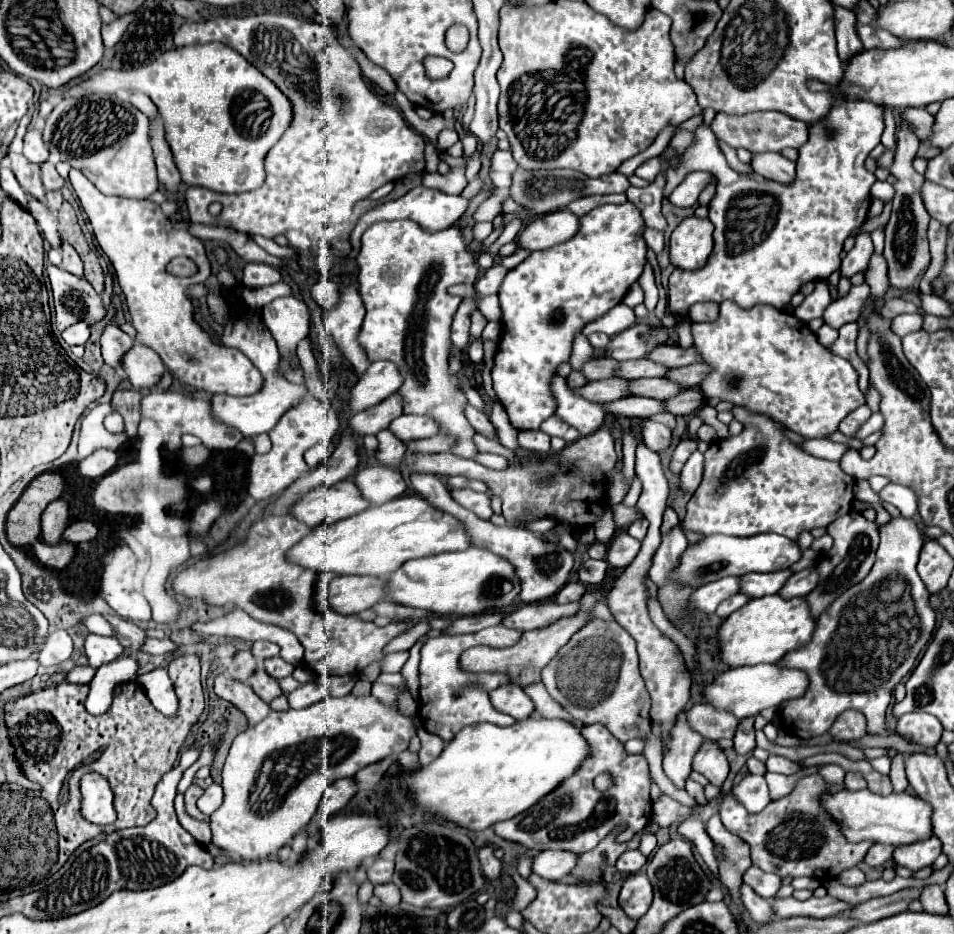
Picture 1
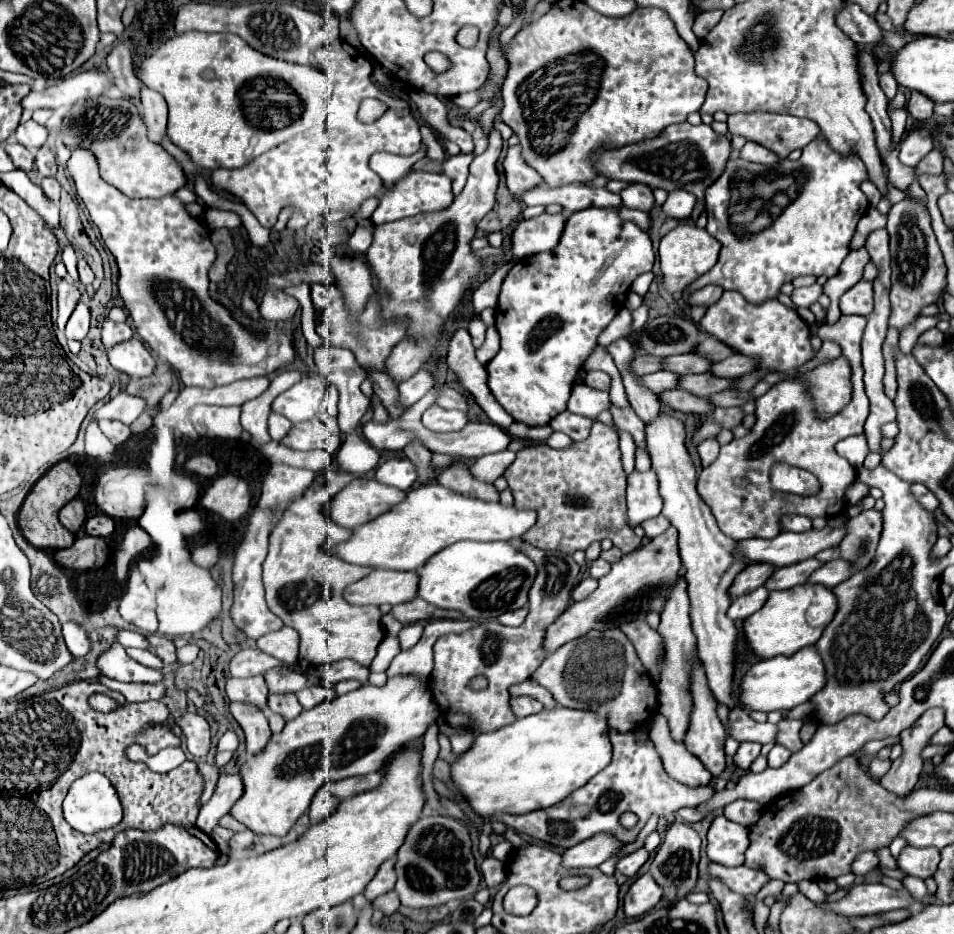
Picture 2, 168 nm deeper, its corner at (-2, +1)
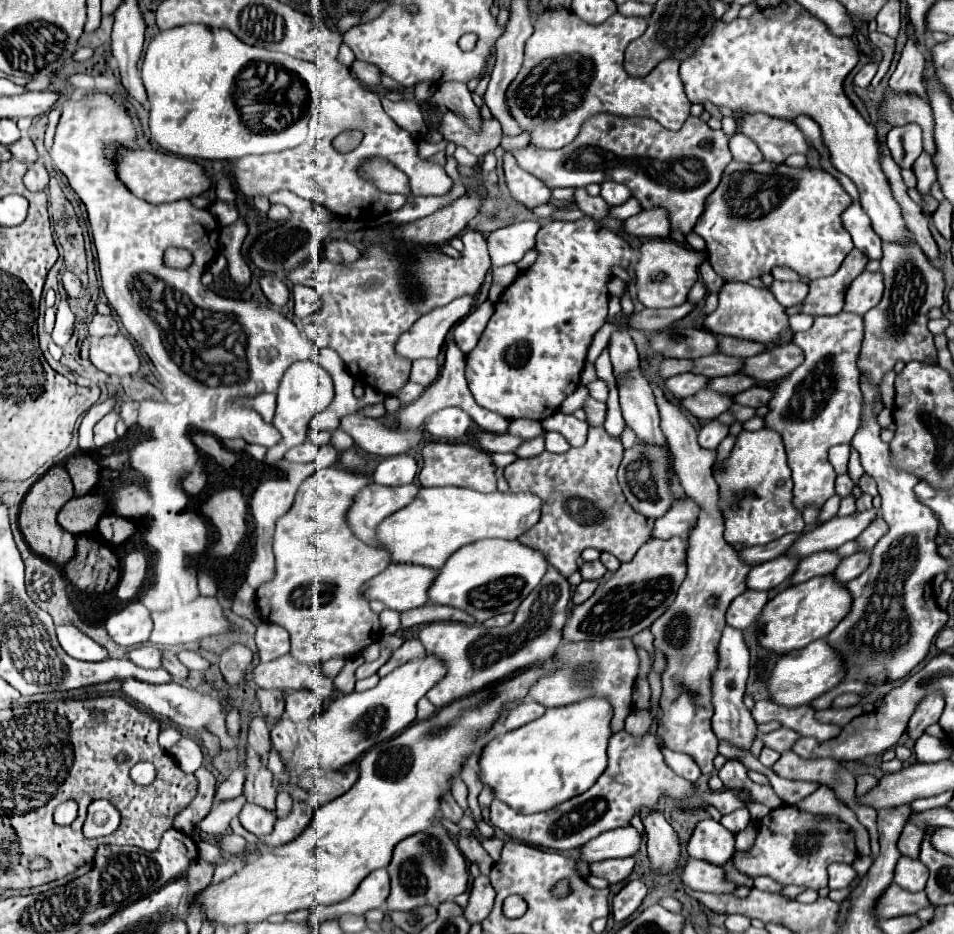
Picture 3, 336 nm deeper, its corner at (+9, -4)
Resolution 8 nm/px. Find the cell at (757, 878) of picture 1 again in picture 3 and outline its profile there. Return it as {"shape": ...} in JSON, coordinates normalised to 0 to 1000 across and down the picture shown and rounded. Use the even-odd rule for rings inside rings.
{"shape":[[[722,919],[716,927],[716,944],[726,953],[747,955],[747,957],[766,957],[770,946],[760,942],[760,934],[756,927],[747,927],[745,923]]]}

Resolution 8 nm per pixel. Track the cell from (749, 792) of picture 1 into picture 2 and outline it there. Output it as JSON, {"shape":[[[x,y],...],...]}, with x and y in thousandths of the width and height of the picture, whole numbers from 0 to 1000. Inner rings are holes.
{"shape":[[[776,855],[776,858],[769,858],[765,862],[759,864],[759,873],[765,877],[765,879],[771,879],[776,883],[790,883],[797,873],[799,873],[799,862],[797,860],[790,860],[790,858],[784,858],[784,855]]]}

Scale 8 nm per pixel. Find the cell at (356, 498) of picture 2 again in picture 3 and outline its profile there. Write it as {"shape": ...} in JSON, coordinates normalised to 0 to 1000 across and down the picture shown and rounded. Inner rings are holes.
{"shape":[[[387,518],[372,531],[372,540],[364,548],[364,559],[374,572],[376,578],[389,585],[397,585],[395,580],[395,563],[408,550],[416,548],[418,544],[433,537],[439,527],[439,518],[425,518],[425,520],[399,520]]]}

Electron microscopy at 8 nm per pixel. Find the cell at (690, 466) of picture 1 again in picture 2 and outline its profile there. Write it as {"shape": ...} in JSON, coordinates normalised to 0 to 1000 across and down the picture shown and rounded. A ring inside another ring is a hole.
{"shape":[[[742,470],[732,476],[732,487],[734,487],[736,500],[742,500],[753,489],[753,481],[755,481],[755,476],[751,470]]]}

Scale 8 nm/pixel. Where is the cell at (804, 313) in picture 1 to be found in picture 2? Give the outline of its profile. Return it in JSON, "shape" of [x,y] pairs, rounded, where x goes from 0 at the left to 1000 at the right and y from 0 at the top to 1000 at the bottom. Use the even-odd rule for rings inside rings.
{"shape":[[[857,303],[849,305],[849,307],[841,307],[841,309],[832,309],[830,314],[830,322],[834,329],[849,329],[851,324],[857,322],[857,318],[862,316],[862,307]]]}

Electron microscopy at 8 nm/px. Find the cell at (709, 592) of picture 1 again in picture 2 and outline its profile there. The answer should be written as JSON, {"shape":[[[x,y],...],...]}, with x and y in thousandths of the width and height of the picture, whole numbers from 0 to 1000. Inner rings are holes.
{"shape":[[[786,603],[782,605],[774,616],[771,622],[767,622],[767,626],[763,628],[763,635],[767,641],[786,635],[790,631],[795,631],[797,626],[801,626],[801,622],[807,618],[807,613],[811,611],[809,605],[797,605],[797,603]]]}

